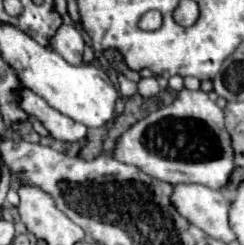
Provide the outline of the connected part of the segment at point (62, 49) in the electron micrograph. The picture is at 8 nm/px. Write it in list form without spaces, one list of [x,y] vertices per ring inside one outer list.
[[[62,24],[50,38],[50,48],[58,52],[68,64],[82,64],[84,38],[72,24]]]

